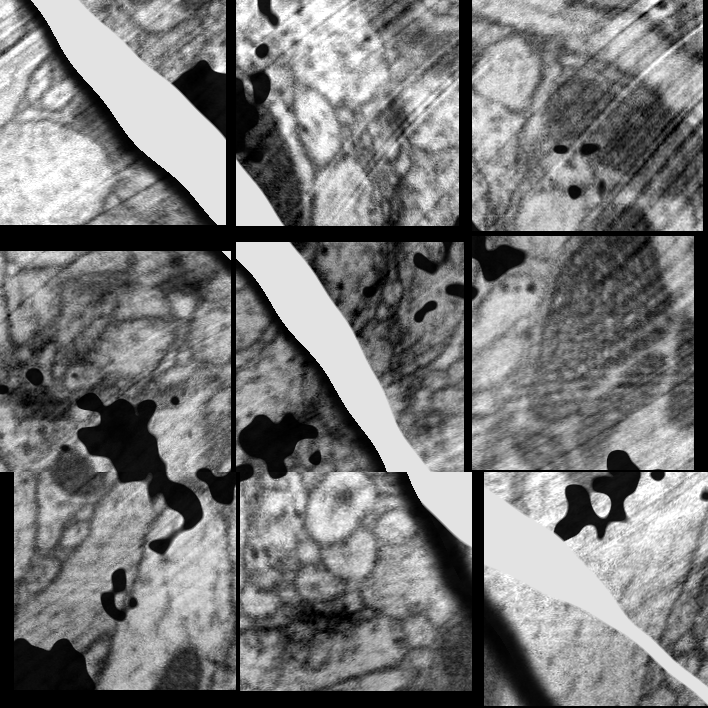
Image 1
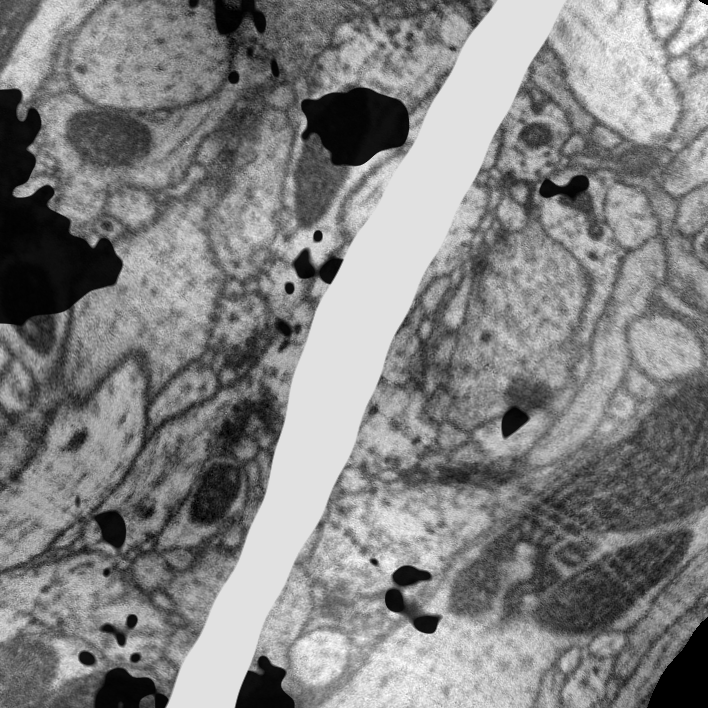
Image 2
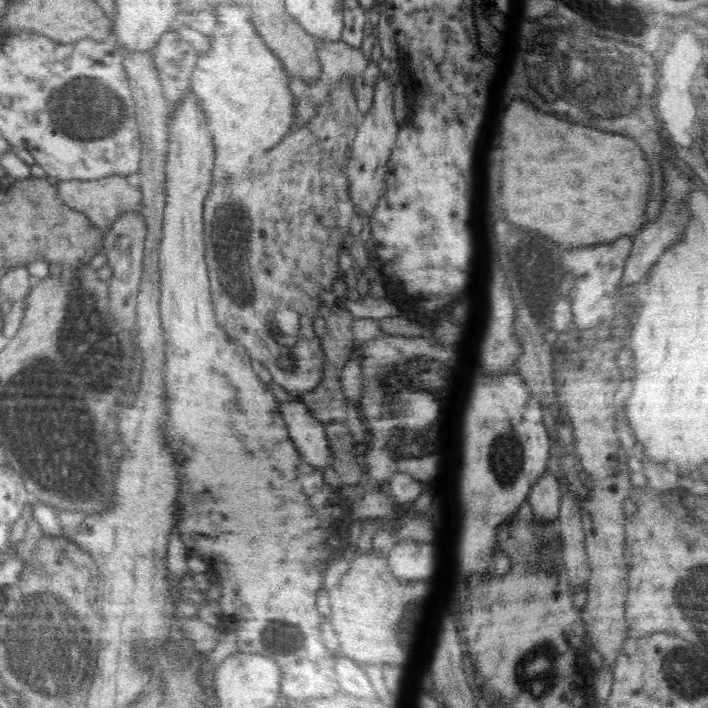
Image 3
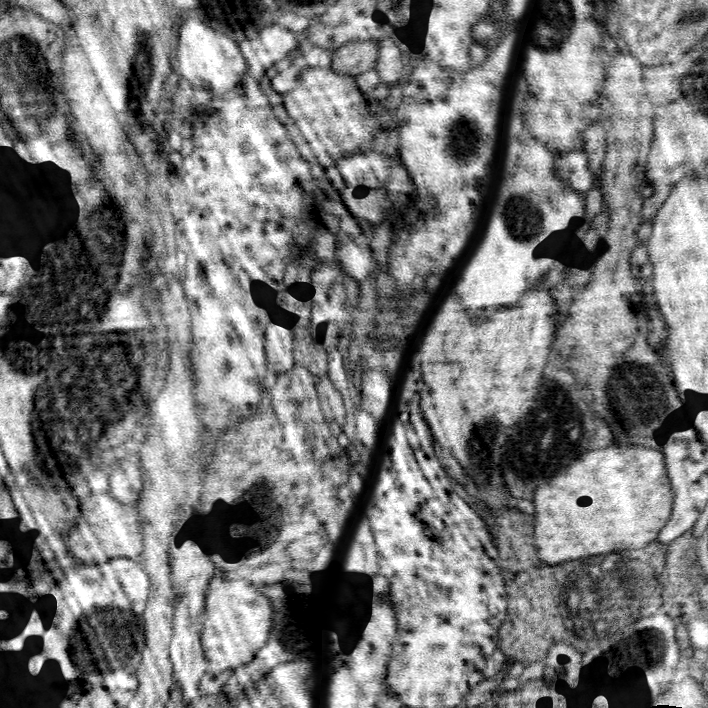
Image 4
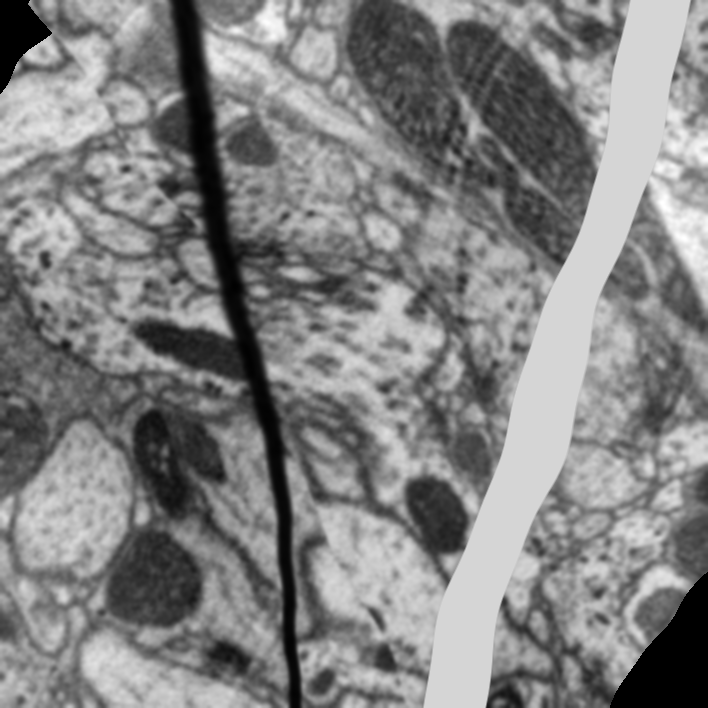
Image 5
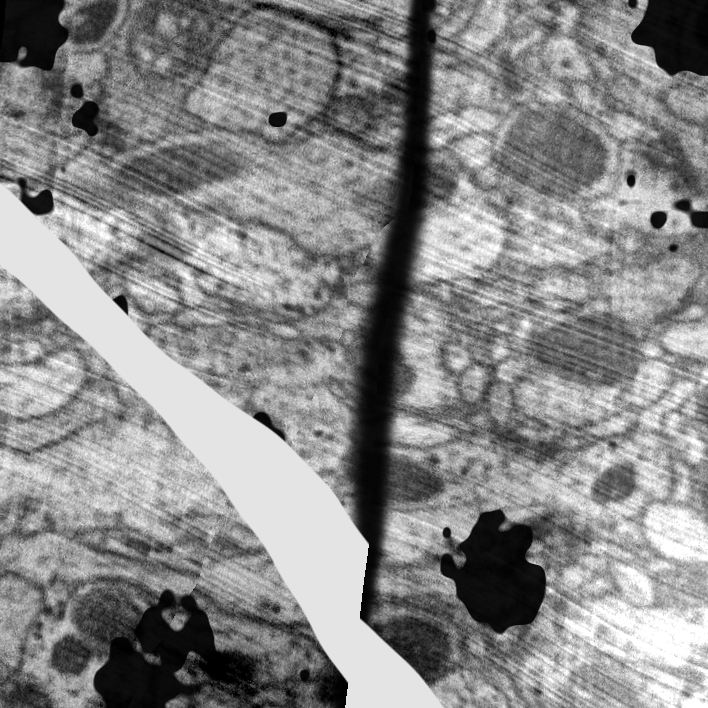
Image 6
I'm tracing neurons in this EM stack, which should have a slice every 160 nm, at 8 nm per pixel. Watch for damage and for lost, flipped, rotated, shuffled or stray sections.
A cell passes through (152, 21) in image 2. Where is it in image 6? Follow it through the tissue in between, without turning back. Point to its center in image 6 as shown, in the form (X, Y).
(274, 72)

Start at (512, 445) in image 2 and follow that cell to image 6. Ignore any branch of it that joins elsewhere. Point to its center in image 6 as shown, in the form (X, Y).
(408, 429)

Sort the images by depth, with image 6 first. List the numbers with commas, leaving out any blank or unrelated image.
6, 3, 4, 5, 2, 1

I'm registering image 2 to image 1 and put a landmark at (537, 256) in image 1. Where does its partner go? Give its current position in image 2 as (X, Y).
(628, 364)

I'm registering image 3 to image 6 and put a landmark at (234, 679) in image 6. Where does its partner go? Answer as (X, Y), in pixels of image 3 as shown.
(98, 259)

